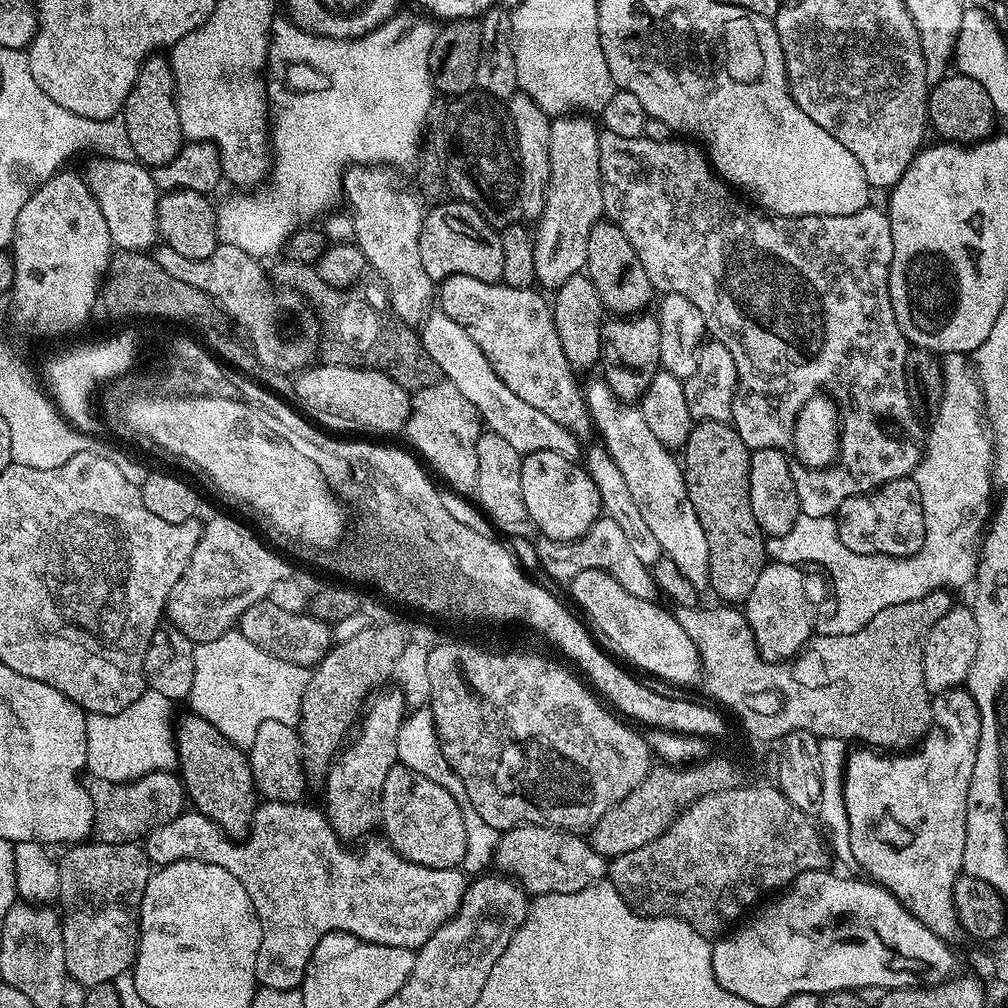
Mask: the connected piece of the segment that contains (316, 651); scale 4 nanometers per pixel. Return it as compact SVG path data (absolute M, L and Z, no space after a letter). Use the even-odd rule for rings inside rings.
M270 599L259 600L254 606L247 608L240 615L238 631L274 658L282 658L282 662L294 662L298 666L311 669L320 663L333 643L333 630L327 623L316 620L304 612L282 610L282 606L274 606Z

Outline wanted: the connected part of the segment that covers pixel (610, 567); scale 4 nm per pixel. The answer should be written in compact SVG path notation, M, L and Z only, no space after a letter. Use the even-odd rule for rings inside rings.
M601 515L600 519L592 523L588 533L576 540L551 540L549 536L540 536L537 541L536 560L544 567L546 575L570 582L578 574L582 574L582 570L602 570L613 576L622 586L622 590L630 590L634 598L653 599L653 569L644 565L633 553L625 533L608 515Z

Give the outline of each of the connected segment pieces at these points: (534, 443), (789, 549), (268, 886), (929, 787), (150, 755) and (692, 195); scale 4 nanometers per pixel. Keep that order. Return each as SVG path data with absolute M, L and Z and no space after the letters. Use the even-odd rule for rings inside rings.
M432 310L425 315L419 325L418 333L422 346L434 362L438 362L440 375L443 379L449 380L478 410L481 421L486 425L487 431L498 434L514 446L522 454L537 452L538 450L550 450L554 454L562 454L567 460L576 460L581 455L581 441L568 428L558 426L554 418L549 418L547 414L542 414L542 410L537 410L535 406L529 406L494 374L494 366L486 358L482 350L478 350L474 338L454 322L445 312Z
M945 352L940 360L940 369L944 375L944 393L936 415L931 417L932 429L931 426L927 429L923 456L914 473L918 494L922 494L924 544L913 556L854 554L854 550L846 550L846 546L842 546L836 529L837 523L832 516L810 518L802 514L788 533L767 537L766 553L771 557L780 557L780 561L809 559L819 566L824 560L842 560L842 568L846 568L848 572L840 572L840 576L836 576L836 587L840 588L840 616L836 616L836 620L845 624L850 632L866 626L866 622L870 622L870 618L874 618L878 610L886 610L886 606L894 606L900 600L922 598L937 590L957 590L956 588L964 588L967 584L969 587L976 579L978 545L986 531L986 521L990 516L988 499L991 496L993 499L994 496L994 437L986 427L986 420L982 415L984 395L980 389L980 380L976 377L976 369L970 363L969 357L962 352Z
M264 800L256 809L256 813L252 819L252 826L248 829L248 835L239 842L229 840L228 835L214 821L206 818L200 812L185 810L178 818L174 818L174 822L166 822L166 826L158 826L158 830L151 832L142 844L144 853L147 854L149 861L153 865L163 866L165 864L173 864L179 860L210 862L214 866L222 866L222 870L230 870L230 874L234 874L234 878L238 878L238 882L242 882L242 886L246 886L246 894L250 894L250 902L254 906L254 910L258 914L258 922L262 926L262 946L258 950L258 958L256 959L256 982L257 985L265 988L273 988L274 990L290 990L291 988L301 987L304 983L304 974L307 970L308 960L311 958L315 947L318 946L319 940L328 932L348 932L350 935L357 936L360 940L381 944L382 946L420 949L458 910L458 906L464 897L464 892L469 886L465 873L459 867L419 868L414 862L410 862L406 858L399 856L391 844L385 842L383 839L380 839L381 841L372 840L376 838L365 839L363 843L356 846L361 846L361 848L345 846L340 837L336 835L336 831L332 829L332 824L328 820L327 815L319 807L316 809L314 805L304 803L297 802L291 804L290 802L278 802L277 800Z
M963 687L952 688L948 692L937 695L932 706L932 727L924 736L922 743L915 750L905 751L903 754L885 754L880 750L873 750L868 746L860 746L857 752L849 751L844 761L844 798L846 814L849 816L849 846L855 860L855 867L864 868L863 875L867 879L887 888L926 926L926 930L934 930L938 938L952 942L955 936L961 935L960 920L956 917L954 902L952 901L952 887L954 882L964 872L964 851L966 850L966 798L970 778L974 774L974 758L978 754L978 738L980 737L980 715L976 709L974 698Z
M145 690L138 698L138 702L126 706L126 710L122 710L122 714L89 715L86 722L87 771L103 780L126 784L129 780L137 780L151 772L166 772L175 769L177 767L176 741L170 731L170 724L168 728L168 715L171 714L172 708L174 708L173 701L162 698L162 694L157 692Z
M605 131L600 132L600 186L605 213L610 214L612 223L624 231L630 246L634 246L653 289L660 294L673 292L682 294L682 298L690 298L690 302L694 302L694 306L702 310L704 326L710 333L711 339L722 342L722 346L730 350L736 363L736 397L730 423L750 450L777 448L786 454L793 451L796 416L808 399L824 390L824 380L828 380L828 376L832 376L832 372L840 368L840 360L844 360L844 352L852 352L852 348L872 348L872 356L876 356L876 352L884 356L884 348L910 347L894 318L894 310L890 302L888 275L894 258L894 238L890 230L887 211L880 209L879 212L875 206L869 206L854 214L841 216L765 214L755 207L747 208L739 200L741 199L739 195L732 196L733 189L716 175L708 162L707 155L695 143L685 142L680 138L671 138L662 142L650 141L644 136L621 138L618 134Z

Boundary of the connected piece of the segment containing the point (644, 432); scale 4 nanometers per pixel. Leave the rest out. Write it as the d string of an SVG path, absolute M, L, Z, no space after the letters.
M596 378L588 385L584 384L582 391L595 431L598 436L600 432L604 449L626 478L627 489L651 533L658 538L663 555L676 564L684 578L699 592L705 591L710 584L710 546L706 546L706 534L698 522L696 508L690 502L681 461L677 457L675 460L669 448L654 438L654 430L646 426L646 418L642 418L639 407L618 399L605 380Z

